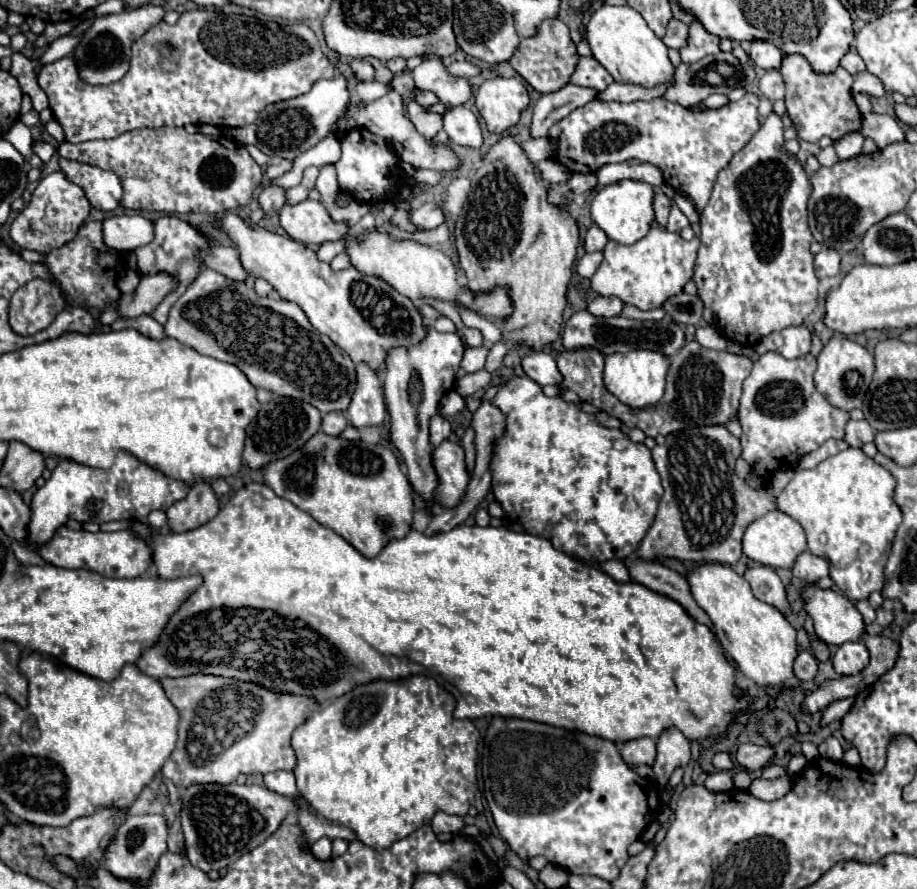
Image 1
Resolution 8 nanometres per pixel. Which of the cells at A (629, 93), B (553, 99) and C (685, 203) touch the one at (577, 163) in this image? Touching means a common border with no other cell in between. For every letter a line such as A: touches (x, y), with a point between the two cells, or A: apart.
A: touches (630, 101)
B: touches (569, 113)
C: touches (689, 199)

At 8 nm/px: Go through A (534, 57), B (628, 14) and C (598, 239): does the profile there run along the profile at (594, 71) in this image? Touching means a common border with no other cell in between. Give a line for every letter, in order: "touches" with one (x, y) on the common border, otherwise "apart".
A: touches (575, 69)
B: touches (604, 67)
C: apart

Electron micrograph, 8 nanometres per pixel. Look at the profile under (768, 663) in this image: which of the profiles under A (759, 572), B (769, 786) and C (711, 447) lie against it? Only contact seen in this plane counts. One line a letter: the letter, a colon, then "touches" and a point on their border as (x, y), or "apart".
A: touches (760, 599)
B: apart
C: touches (715, 563)

